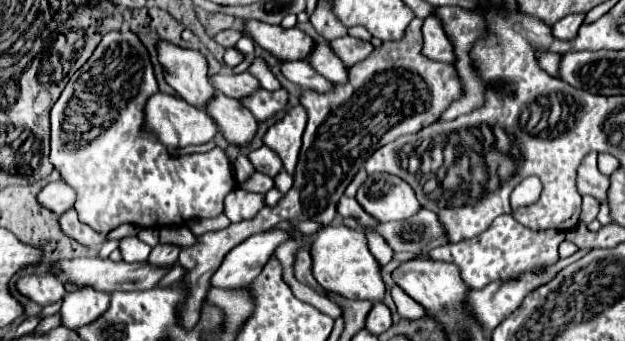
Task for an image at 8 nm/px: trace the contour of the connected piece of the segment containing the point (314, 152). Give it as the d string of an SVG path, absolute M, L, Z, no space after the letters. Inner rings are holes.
M414 17L402 41L384 41L382 47L374 49L368 61L350 67L348 83L336 85L334 93L302 91L300 103L308 111L308 125L292 189L276 207L264 207L254 219L204 233L192 247L182 249L178 263L188 269L184 277L188 287L188 299L182 305L184 325L194 325L194 321L198 321L198 305L202 305L202 297L206 297L210 289L210 279L230 249L254 233L276 227L280 221L298 219L318 221L324 225L332 223L336 217L336 205L344 195L346 185L378 147L438 121L448 105L464 95L458 71L448 63L422 55L422 43L422 21Z

